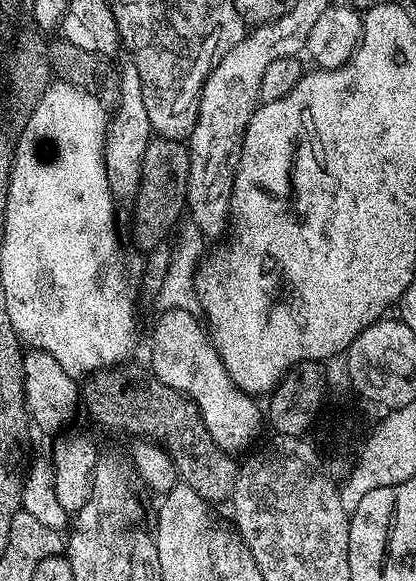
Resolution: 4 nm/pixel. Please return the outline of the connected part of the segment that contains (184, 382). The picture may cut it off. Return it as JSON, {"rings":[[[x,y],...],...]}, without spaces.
{"rings":[[[167,308],[160,315],[153,324],[153,353],[149,356],[153,375],[171,390],[179,390],[199,410],[215,446],[230,454],[252,449],[253,439],[261,432],[261,420],[263,424],[262,405],[260,408],[254,397],[231,382],[231,374],[227,374],[206,325],[198,317],[197,321],[193,312]]]}

